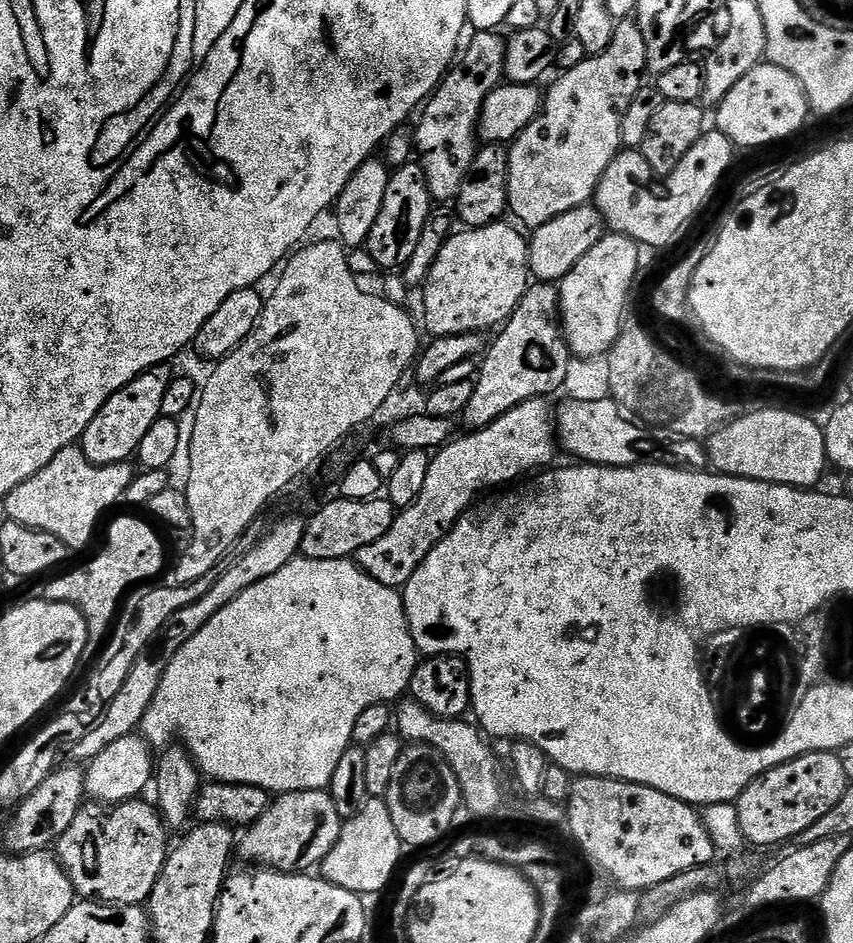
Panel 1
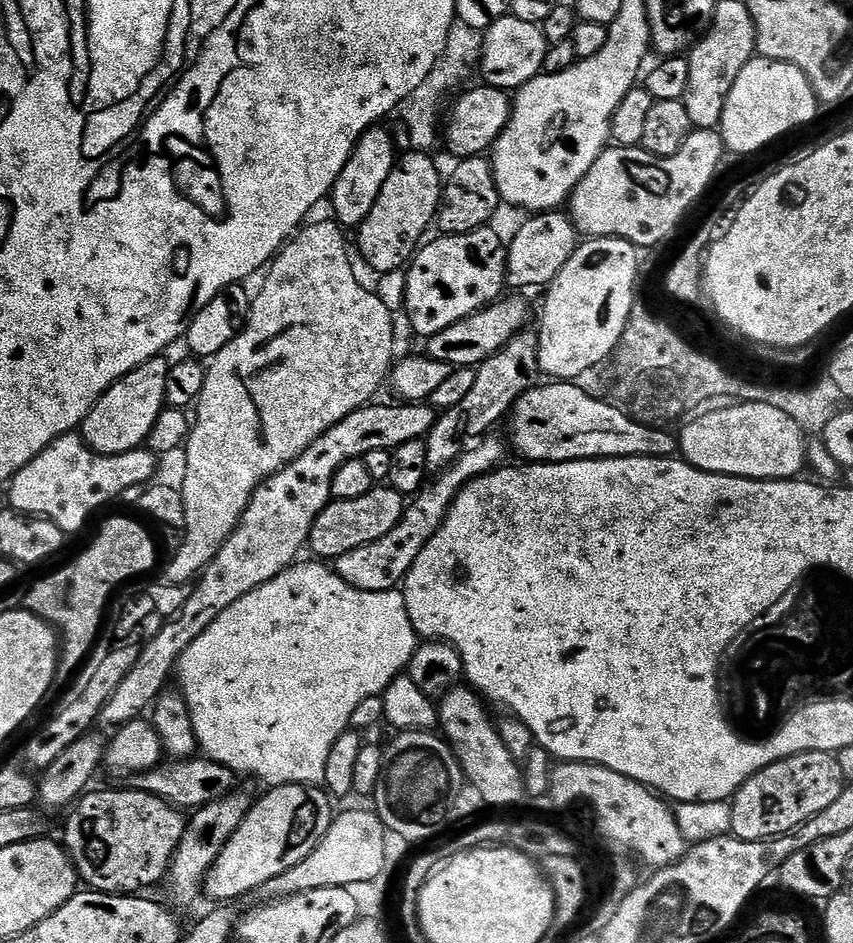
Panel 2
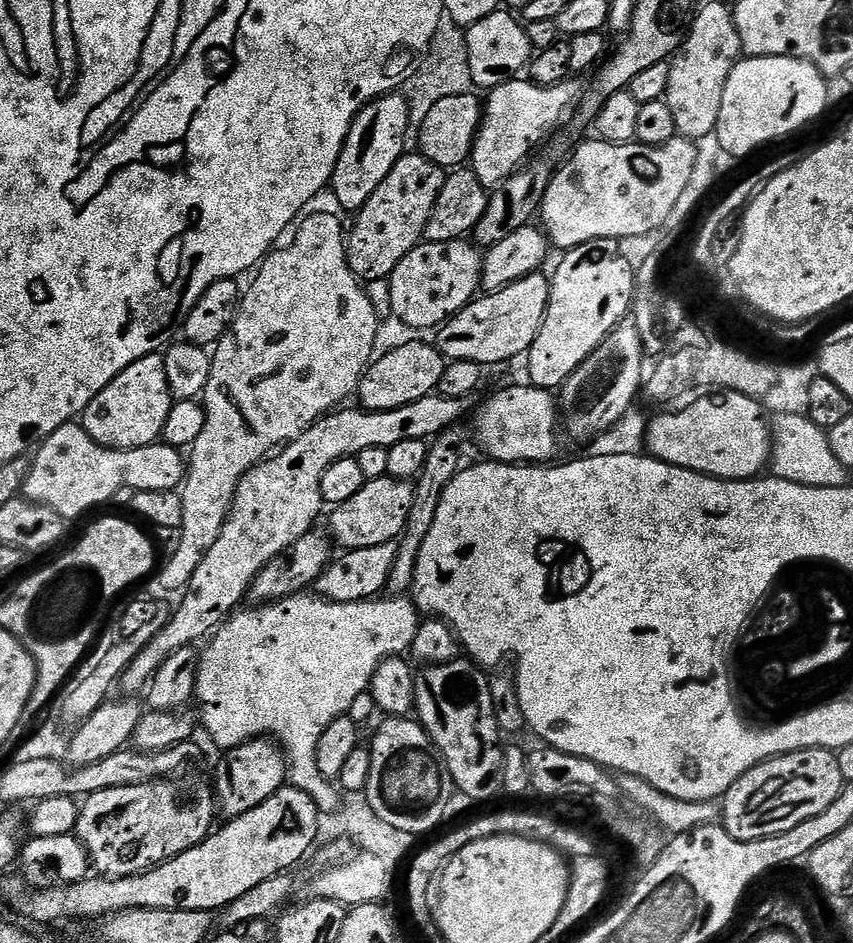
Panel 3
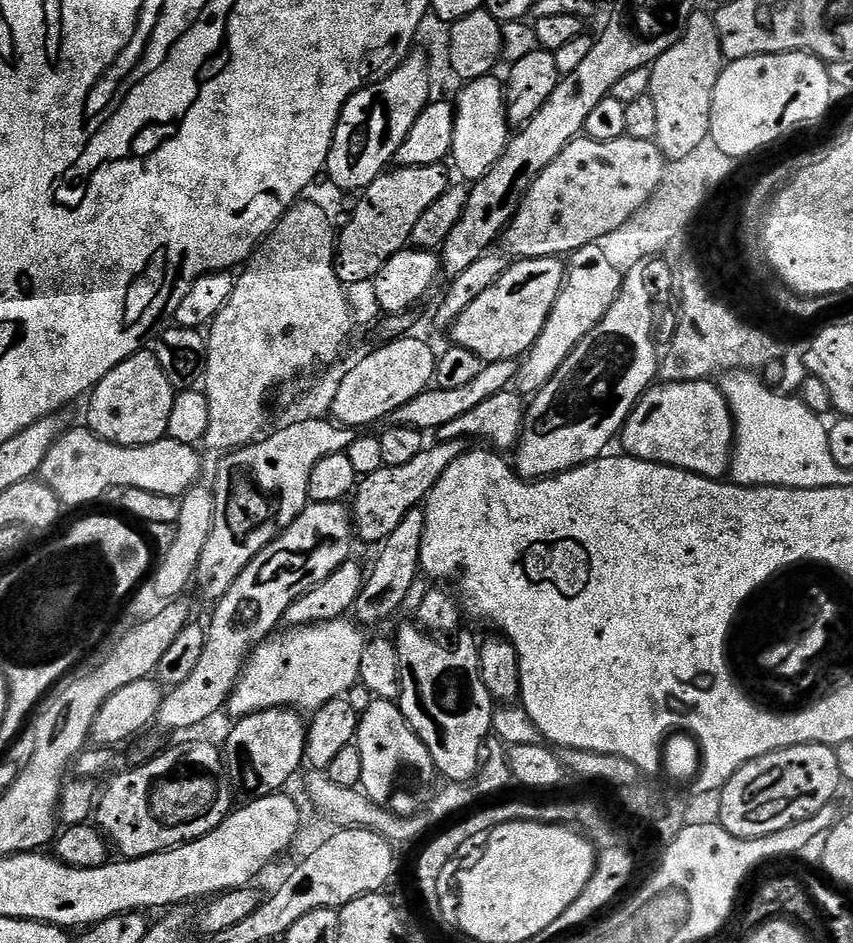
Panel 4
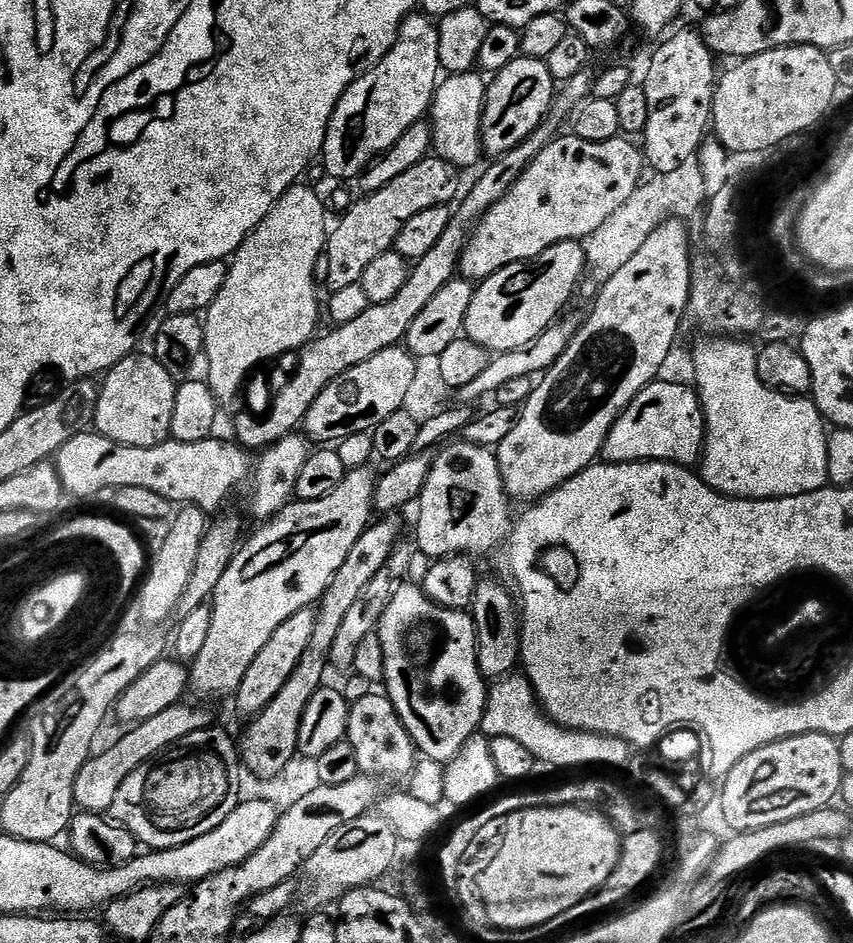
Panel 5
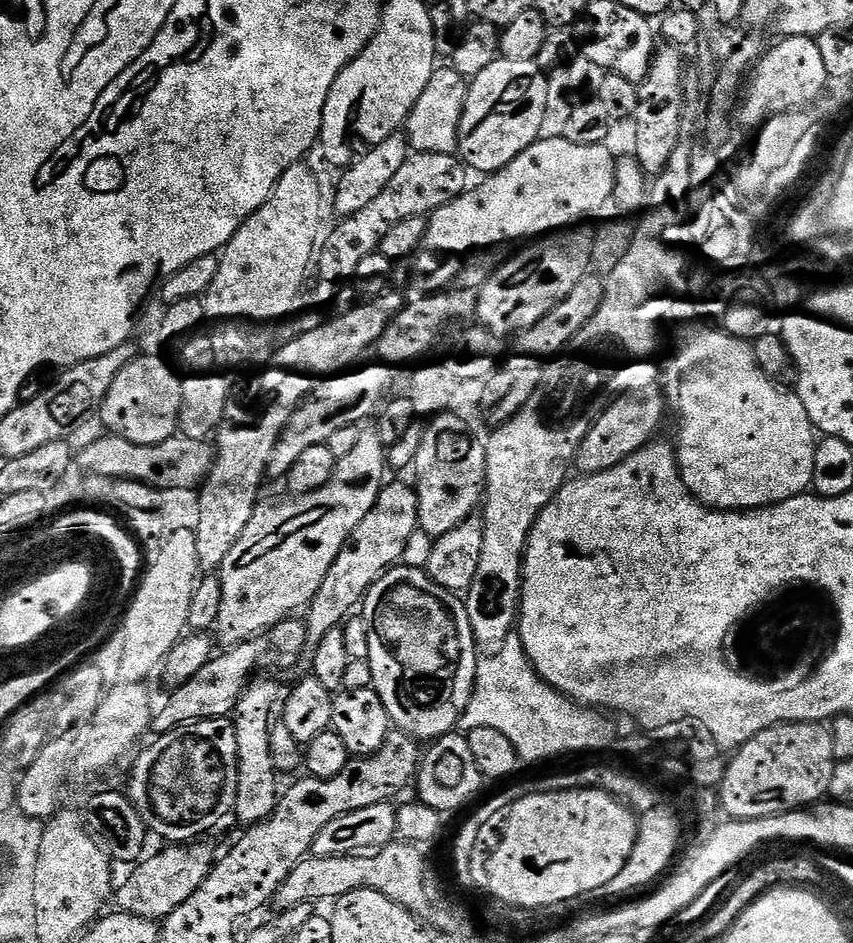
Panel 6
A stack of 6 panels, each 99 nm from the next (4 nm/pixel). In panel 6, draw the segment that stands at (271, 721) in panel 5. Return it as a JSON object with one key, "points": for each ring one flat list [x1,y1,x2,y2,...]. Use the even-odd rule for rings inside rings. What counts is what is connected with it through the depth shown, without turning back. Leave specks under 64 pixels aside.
{"points":[[385,483,378,502,356,528,334,566,330,566,330,574,326,574,322,586,314,594,306,612,309,645,319,646,325,643,333,635,331,632,336,627,339,629,355,613,352,611,363,605,369,590,375,588,390,569,403,561,400,559,403,558,412,535,419,528,420,498,417,489,408,484]]}

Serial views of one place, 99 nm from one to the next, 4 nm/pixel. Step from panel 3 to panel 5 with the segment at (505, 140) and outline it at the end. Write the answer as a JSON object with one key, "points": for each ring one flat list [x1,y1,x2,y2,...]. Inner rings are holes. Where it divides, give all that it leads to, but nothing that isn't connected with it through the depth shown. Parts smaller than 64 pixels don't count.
{"points":[[476,70,445,75,439,81,436,94,432,97,430,123,435,155,439,159,449,160,455,168,461,170,474,167,480,156,482,157,480,127,486,91,486,80,483,78,485,79]]}

